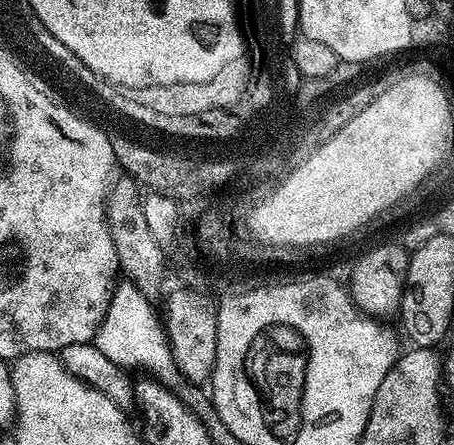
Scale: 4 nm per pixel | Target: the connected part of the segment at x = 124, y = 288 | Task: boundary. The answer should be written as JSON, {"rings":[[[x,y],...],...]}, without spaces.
{"rings":[[[119,281],[113,287],[106,314],[103,315],[102,322],[94,333],[93,344],[100,348],[100,352],[104,352],[104,356],[108,356],[108,360],[112,360],[118,366],[123,368],[139,366],[142,372],[174,390],[178,388],[179,383],[181,384],[182,378],[174,367],[159,315],[158,318],[154,315],[150,302],[151,299],[138,291],[131,282]]]}

